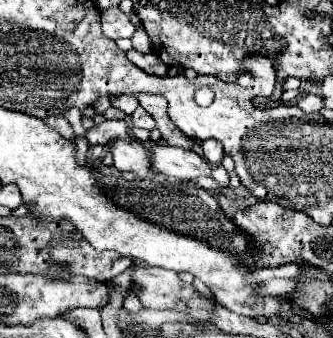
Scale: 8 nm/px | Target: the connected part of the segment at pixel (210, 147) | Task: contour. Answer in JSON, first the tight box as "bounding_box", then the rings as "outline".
{"bounding_box":[201,139,223,163],"outline":[[[207,139],[201,143],[201,151],[203,151],[203,157],[209,161],[209,163],[221,163],[221,157],[223,157],[223,147],[219,141],[215,139]]]}

